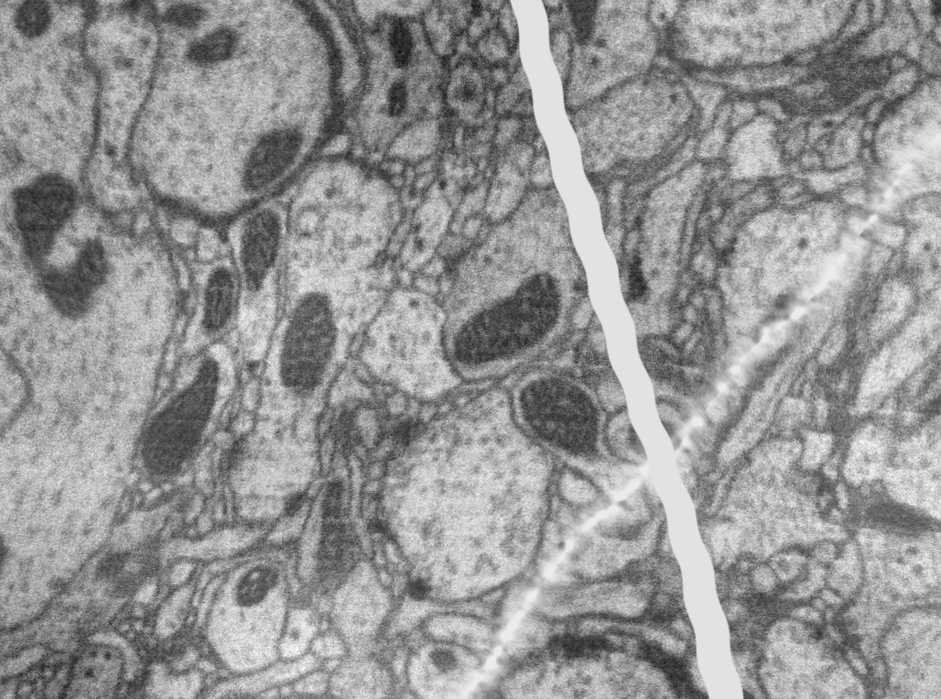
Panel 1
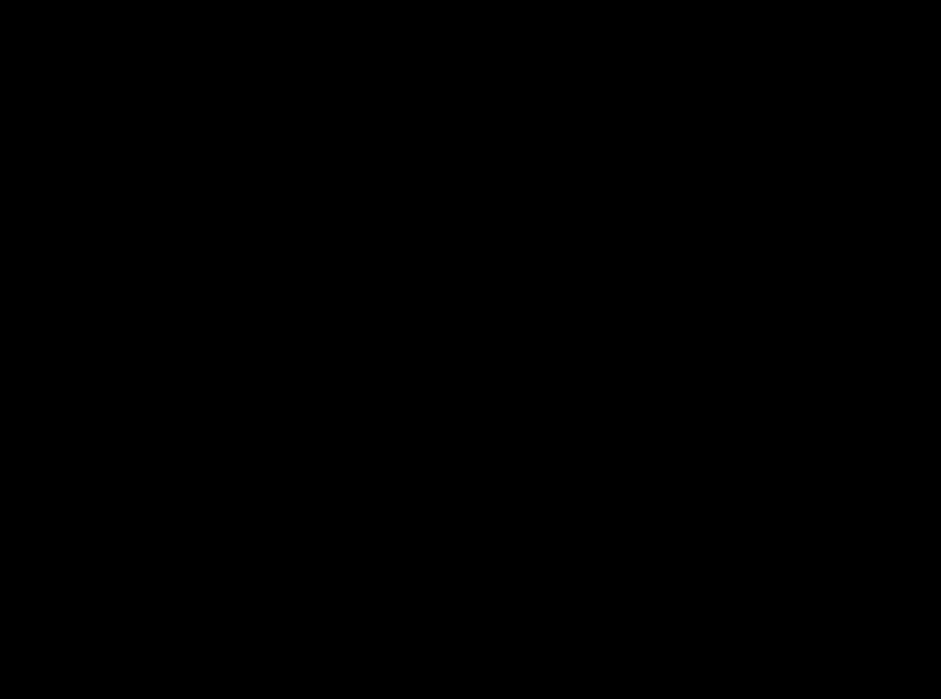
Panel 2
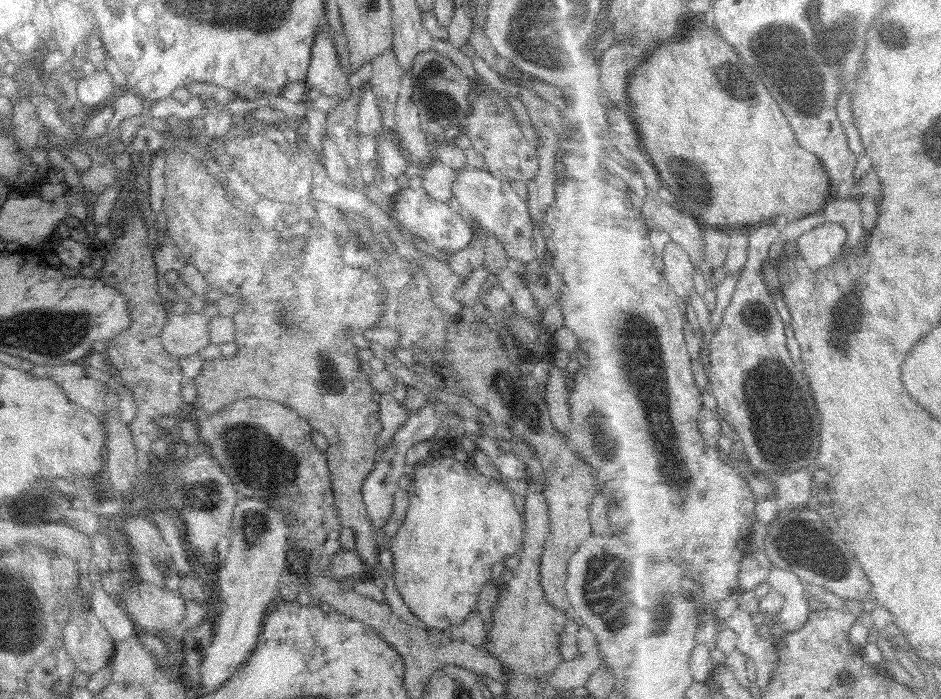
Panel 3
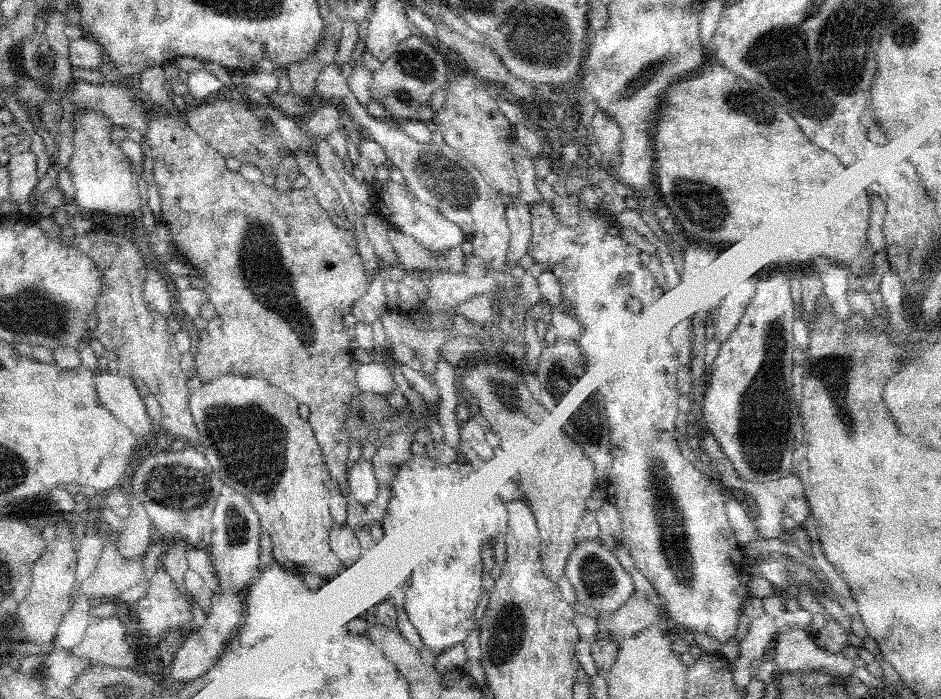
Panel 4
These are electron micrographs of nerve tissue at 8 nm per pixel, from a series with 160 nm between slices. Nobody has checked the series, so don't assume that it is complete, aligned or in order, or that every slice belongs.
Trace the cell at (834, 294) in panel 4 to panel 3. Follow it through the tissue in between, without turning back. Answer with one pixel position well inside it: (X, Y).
(820, 246)

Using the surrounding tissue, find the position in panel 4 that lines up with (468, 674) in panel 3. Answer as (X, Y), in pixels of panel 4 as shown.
(479, 686)

